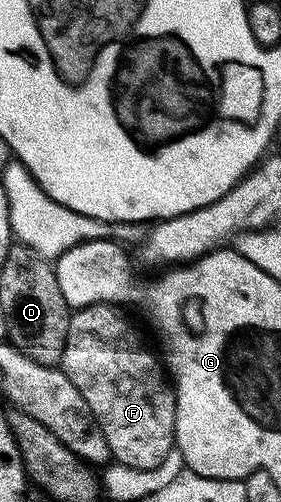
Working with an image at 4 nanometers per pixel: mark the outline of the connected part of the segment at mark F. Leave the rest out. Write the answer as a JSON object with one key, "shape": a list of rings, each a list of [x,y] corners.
{"shape":[[[108,304],[89,305],[83,309],[73,310],[68,323],[68,339],[64,343],[64,355],[60,367],[68,375],[68,379],[72,379],[76,391],[84,395],[84,403],[92,407],[92,415],[100,423],[104,439],[108,439],[111,458],[117,464],[127,465],[133,469],[151,469],[160,467],[168,451],[175,448],[175,390],[168,380],[167,370],[159,354],[157,352],[154,354],[152,350],[142,346],[133,323],[122,313],[125,312],[119,306]]]}

